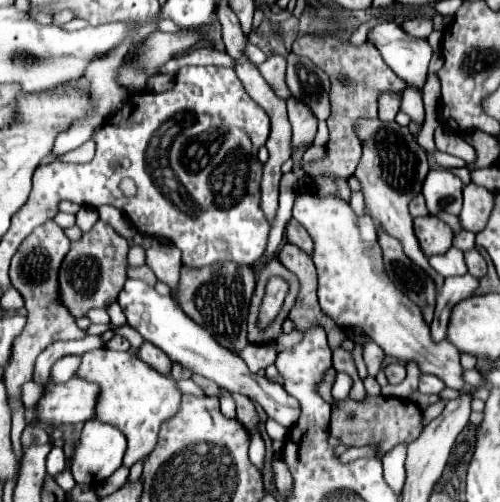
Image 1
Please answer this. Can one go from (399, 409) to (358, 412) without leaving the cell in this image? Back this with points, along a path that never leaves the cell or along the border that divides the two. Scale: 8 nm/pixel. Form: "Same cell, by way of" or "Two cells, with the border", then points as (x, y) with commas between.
Same cell, by way of (378, 407)

